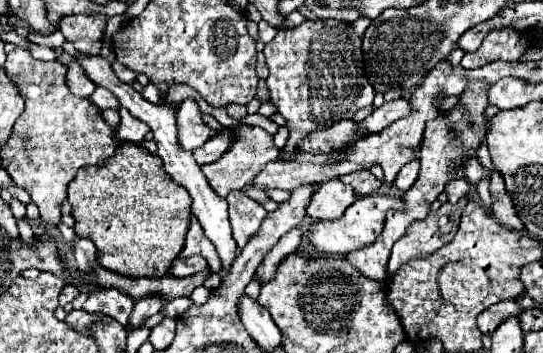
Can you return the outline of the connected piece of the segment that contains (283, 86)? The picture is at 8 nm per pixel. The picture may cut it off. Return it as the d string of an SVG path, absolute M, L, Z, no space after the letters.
M306 20L300 26L278 30L272 42L264 48L270 76L266 78L270 102L284 116L290 138L284 154L294 156L298 144L316 130L324 130L338 120L352 118L356 110L370 106L374 88L364 74L362 38L350 22L336 20Z

